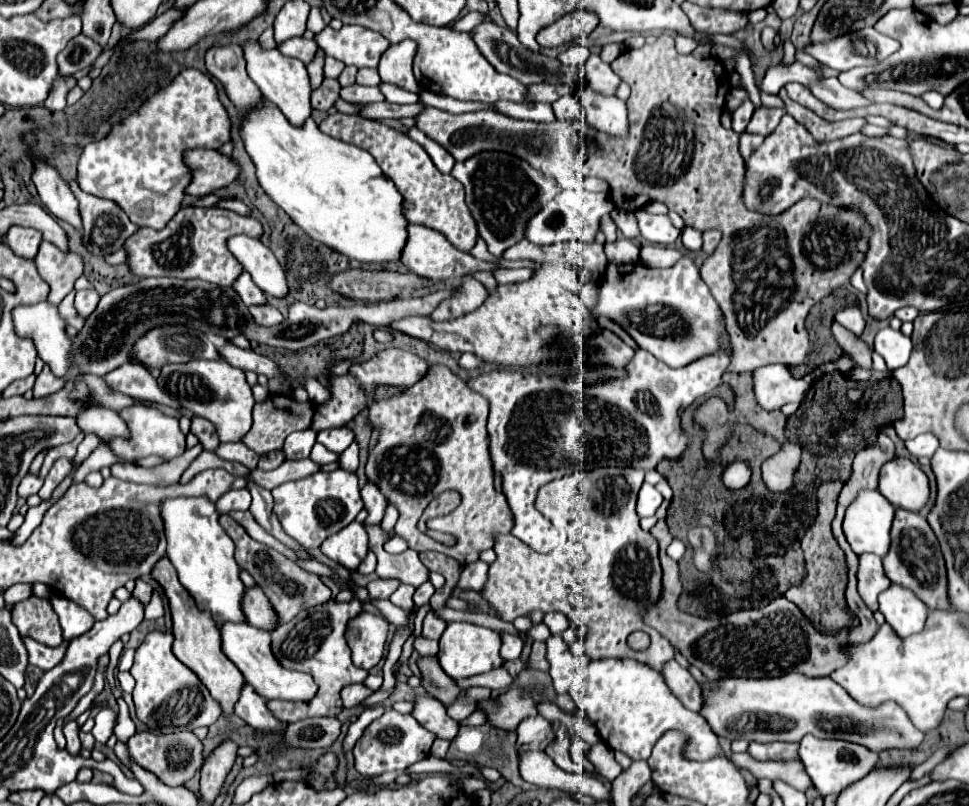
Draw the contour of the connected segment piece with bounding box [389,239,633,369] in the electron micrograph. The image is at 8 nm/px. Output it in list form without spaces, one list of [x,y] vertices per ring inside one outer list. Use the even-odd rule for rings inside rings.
[[[521,239],[501,257],[533,259],[539,261],[541,267],[535,269],[535,275],[529,281],[497,285],[487,301],[473,313],[461,315],[453,321],[433,321],[431,317],[405,317],[401,321],[389,323],[389,329],[421,339],[425,343],[439,345],[441,349],[451,353],[471,351],[485,361],[513,367],[527,367],[549,359],[559,359],[559,337],[565,339],[567,345],[575,345],[581,353],[587,353],[587,365],[615,365],[623,369],[631,361],[633,349],[627,347],[611,331],[599,329],[597,321],[591,321],[589,309],[579,299],[581,283],[575,275],[575,267],[585,267],[599,273],[607,265],[603,245],[567,241],[539,247],[527,239]]]

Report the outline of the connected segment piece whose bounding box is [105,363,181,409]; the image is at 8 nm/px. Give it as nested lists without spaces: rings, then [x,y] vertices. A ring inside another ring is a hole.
[[[125,363],[121,365],[117,371],[111,371],[109,375],[105,375],[109,387],[113,387],[115,391],[121,391],[125,395],[131,397],[139,397],[139,399],[149,399],[149,401],[157,401],[161,405],[169,405],[173,409],[179,409],[181,405],[173,399],[169,399],[159,387],[155,377],[141,367],[139,363]]]

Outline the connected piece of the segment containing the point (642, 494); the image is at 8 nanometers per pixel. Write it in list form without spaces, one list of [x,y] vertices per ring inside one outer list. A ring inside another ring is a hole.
[[[643,483],[641,491],[639,491],[639,497],[637,497],[637,515],[639,517],[651,517],[651,515],[655,515],[657,507],[661,505],[661,501],[663,501],[661,493],[653,485]]]

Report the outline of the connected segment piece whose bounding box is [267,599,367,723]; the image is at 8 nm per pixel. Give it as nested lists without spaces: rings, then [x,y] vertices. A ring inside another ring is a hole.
[[[353,599],[349,603],[335,603],[327,601],[323,605],[311,607],[307,611],[297,613],[289,623],[277,627],[271,633],[271,649],[277,661],[285,669],[309,673],[315,683],[317,683],[317,693],[311,701],[267,701],[271,713],[283,721],[283,723],[293,723],[301,721],[305,717],[337,717],[343,711],[343,701],[341,701],[341,689],[345,685],[361,683],[367,677],[365,669],[359,669],[351,661],[351,649],[345,641],[345,629],[347,621],[357,617],[363,611],[363,603],[359,599]]]

